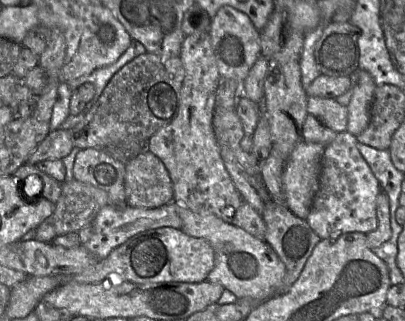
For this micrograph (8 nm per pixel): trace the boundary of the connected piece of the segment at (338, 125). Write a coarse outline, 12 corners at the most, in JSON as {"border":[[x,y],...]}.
{"border":[[308,96],[307,111],[335,132],[347,131],[348,109]]}

